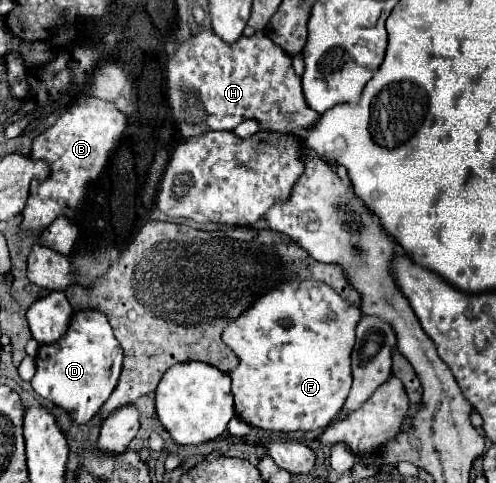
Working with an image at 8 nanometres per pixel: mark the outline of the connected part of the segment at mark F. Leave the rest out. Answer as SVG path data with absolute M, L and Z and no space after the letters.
M289 279L265 291L255 299L239 319L233 319L221 339L239 359L235 371L229 373L233 385L237 417L251 427L267 431L311 431L325 427L341 409L351 389L351 351L355 345L355 327L363 317L357 305L347 303L335 289L319 281Z

